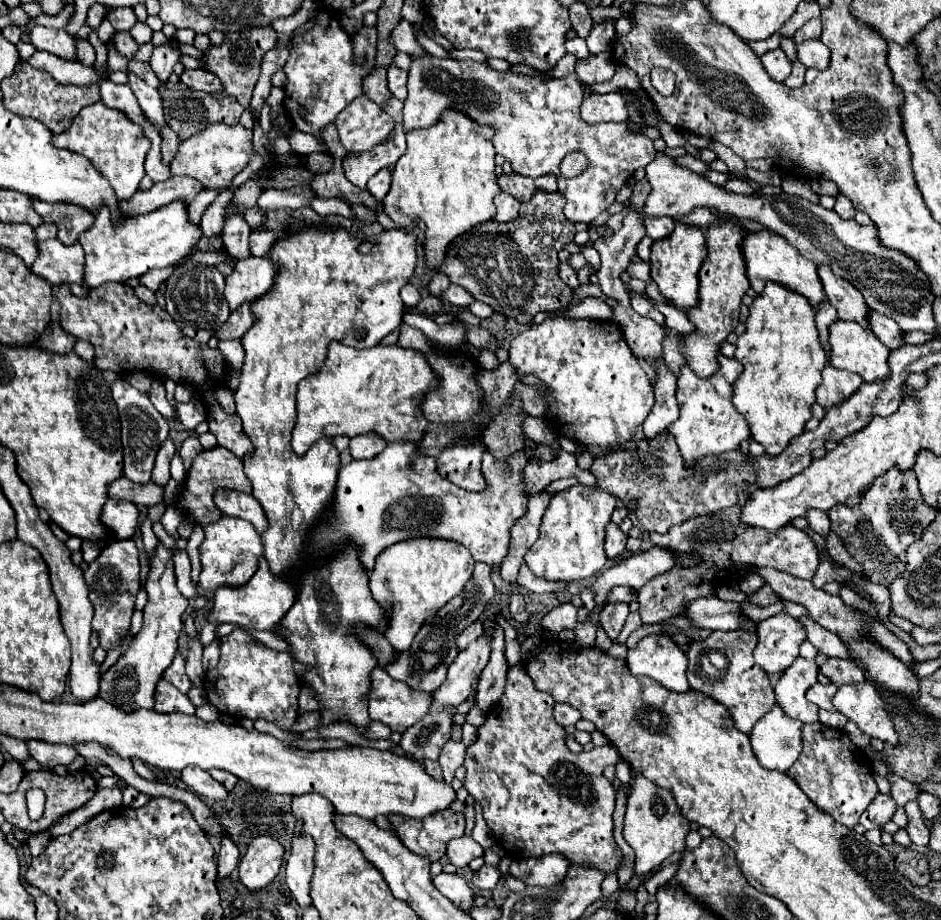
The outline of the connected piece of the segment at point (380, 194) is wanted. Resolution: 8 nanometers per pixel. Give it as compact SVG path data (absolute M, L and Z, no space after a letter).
M383 168L383 170L379 170L375 176L369 178L367 190L369 190L379 202L387 196L389 188L391 188L391 170L389 170L389 168Z

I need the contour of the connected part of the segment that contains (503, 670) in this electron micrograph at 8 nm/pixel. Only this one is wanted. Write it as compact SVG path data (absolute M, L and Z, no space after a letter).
M497 626L495 640L491 643L490 660L483 670L483 676L477 688L477 706L485 714L497 706L497 700L501 698L501 692L503 692L503 684L506 684L508 669L503 630Z

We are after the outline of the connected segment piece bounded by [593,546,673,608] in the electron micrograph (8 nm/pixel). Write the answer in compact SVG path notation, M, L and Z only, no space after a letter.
M653 546L647 552L629 554L593 582L595 608L602 608L605 592L609 592L613 586L629 586L633 590L639 590L653 576L667 572L669 568L673 568L673 556L669 556L665 548Z

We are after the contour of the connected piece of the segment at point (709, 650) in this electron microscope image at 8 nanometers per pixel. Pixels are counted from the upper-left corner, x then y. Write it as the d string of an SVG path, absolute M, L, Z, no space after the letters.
M711 632L705 640L693 642L687 650L689 686L725 704L737 728L747 734L751 732L755 722L775 704L775 694L769 678L753 660L755 644L757 636L749 632Z

